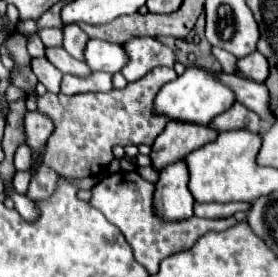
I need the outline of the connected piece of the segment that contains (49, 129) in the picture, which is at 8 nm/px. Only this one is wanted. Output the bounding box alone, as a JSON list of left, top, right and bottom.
[26,110,54,162]

